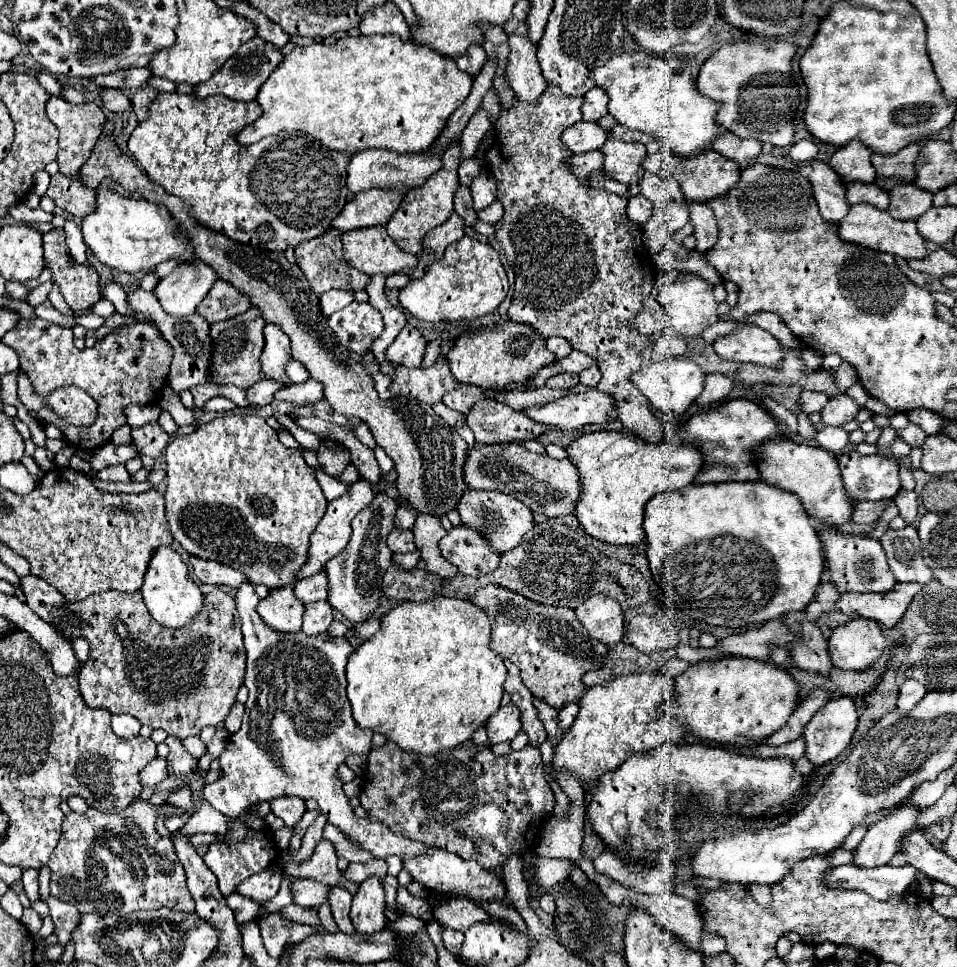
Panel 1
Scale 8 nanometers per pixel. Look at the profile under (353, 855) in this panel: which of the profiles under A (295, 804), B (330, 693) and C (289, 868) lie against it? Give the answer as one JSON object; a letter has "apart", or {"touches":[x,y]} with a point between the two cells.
{"A":"apart","B":{"touches":[350,839]},"C":{"touches":[332,846]}}

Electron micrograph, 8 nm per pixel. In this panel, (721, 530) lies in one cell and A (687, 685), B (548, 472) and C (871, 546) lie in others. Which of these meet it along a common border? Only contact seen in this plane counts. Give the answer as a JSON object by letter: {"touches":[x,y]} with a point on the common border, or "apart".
{"A":"apart","B":"apart","C":{"touches":[822,546]}}

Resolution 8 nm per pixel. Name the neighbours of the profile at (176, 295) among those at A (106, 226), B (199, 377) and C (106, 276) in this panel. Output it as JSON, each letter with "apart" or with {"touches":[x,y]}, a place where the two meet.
{"A":{"touches":[189,262]},"B":{"touches":[166,311]},"C":"apart"}

